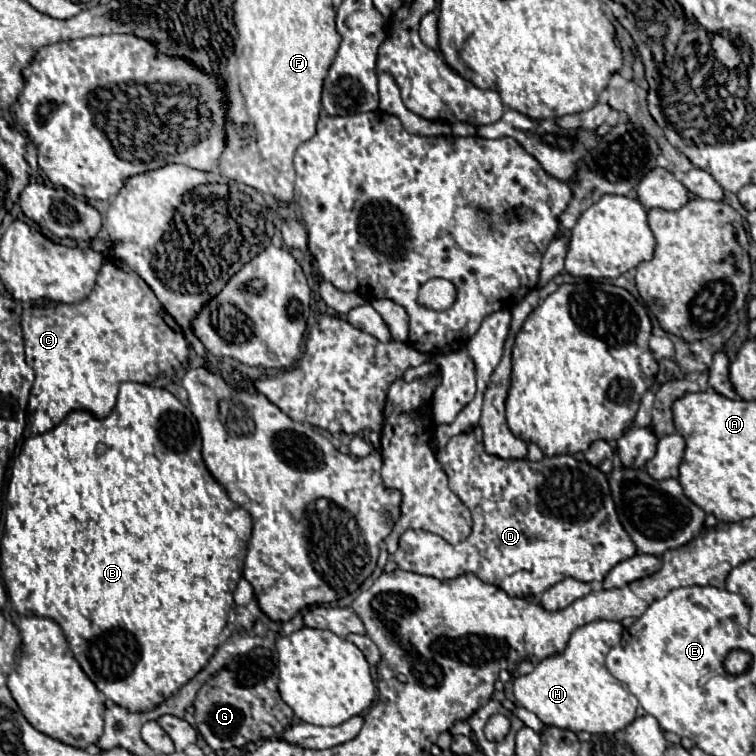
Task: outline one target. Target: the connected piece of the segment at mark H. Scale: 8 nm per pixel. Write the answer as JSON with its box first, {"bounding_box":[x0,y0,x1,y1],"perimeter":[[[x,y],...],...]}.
{"bounding_box":[513,620,637,734],"perimeter":[[[597,620],[597,622],[589,622],[581,628],[577,628],[571,634],[563,652],[543,658],[531,674],[517,676],[513,680],[515,700],[521,706],[525,706],[529,712],[537,714],[537,718],[543,724],[569,728],[573,732],[585,730],[591,734],[609,734],[609,732],[617,732],[617,730],[625,728],[627,724],[631,724],[635,720],[637,698],[627,690],[627,686],[623,682],[619,682],[615,676],[611,676],[605,668],[605,656],[613,646],[617,646],[621,642],[621,634],[623,634],[621,622],[611,622],[611,620]]]}

